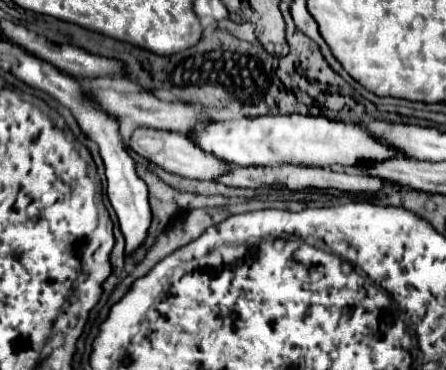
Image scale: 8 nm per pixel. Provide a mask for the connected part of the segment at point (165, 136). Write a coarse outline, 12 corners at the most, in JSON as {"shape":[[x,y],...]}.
{"shape":[[136,129],[128,147],[162,169],[216,181],[236,165],[180,133]]}

